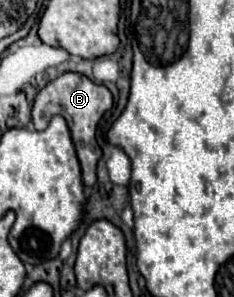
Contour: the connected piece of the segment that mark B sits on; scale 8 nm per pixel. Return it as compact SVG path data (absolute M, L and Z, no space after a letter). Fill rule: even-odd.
M67 71L59 77L55 77L53 81L49 81L35 97L35 105L33 105L35 129L39 129L39 123L45 123L45 119L51 119L53 115L63 115L67 119L71 133L73 133L73 139L77 141L75 147L77 147L77 157L81 163L85 187L91 187L97 181L95 167L97 167L97 161L101 157L101 149L95 141L95 131L97 131L99 119L103 117L103 113L107 109L111 109L111 105L113 105L113 95L105 85L97 85L91 79L87 79L85 75L73 73L73 71Z

